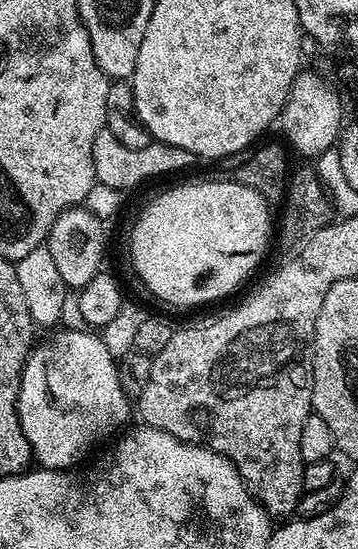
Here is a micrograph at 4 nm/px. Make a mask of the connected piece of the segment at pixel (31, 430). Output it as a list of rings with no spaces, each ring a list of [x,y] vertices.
[[[91,330],[61,331],[56,331],[55,340],[48,344],[36,343],[32,347],[23,367],[17,407],[21,430],[25,438],[29,438],[34,463],[39,468],[71,470],[94,444],[101,443],[110,432],[118,433],[124,427],[129,397],[121,390],[119,365],[116,357],[111,357],[106,342],[99,337],[102,335]]]

